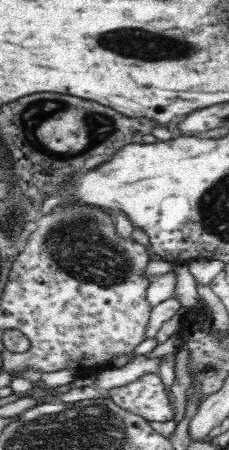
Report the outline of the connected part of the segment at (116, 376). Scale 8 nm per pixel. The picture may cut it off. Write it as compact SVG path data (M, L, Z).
M139 356L137 360L133 360L131 364L127 364L127 368L123 370L105 370L105 374L101 374L95 382L95 388L99 388L101 392L107 392L111 388L117 388L117 386L125 386L137 378L141 378L141 374L147 374L147 372L159 372L159 366L157 366L157 358L145 358L145 356Z

